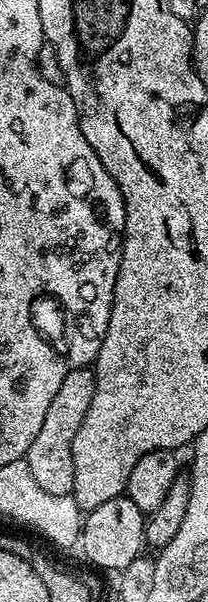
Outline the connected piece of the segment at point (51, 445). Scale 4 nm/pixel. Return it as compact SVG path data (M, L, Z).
M90 367L72 369L68 377L60 381L60 389L56 392L56 397L52 397L52 405L48 405L48 414L44 416L40 433L36 433L36 441L28 445L25 460L28 469L32 469L32 477L40 484L40 489L56 493L56 497L74 493L72 441L76 437L76 429L84 425L84 417L88 413L88 405L92 405L95 389L94 372Z

